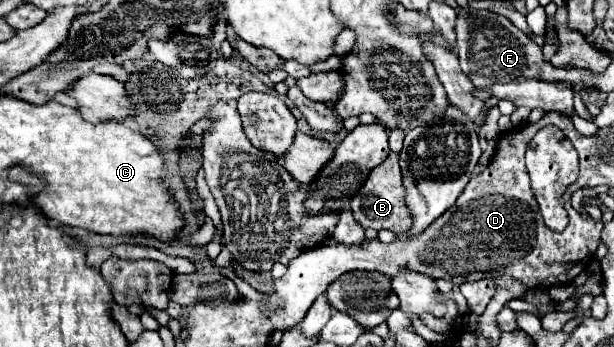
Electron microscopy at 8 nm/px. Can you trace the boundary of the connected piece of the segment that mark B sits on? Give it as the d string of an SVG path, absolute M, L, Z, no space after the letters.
M389 154L383 164L371 170L367 182L363 184L363 190L351 200L351 210L355 220L363 228L373 230L393 230L395 234L403 234L411 226L411 216L407 214L407 208L403 206L403 188L401 188L401 170L399 170L399 156Z

